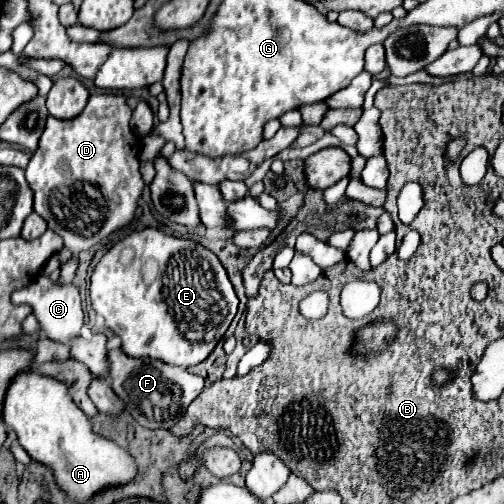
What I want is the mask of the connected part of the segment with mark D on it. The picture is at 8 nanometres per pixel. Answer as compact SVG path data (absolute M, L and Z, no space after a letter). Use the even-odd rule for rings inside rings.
M104 92L90 96L80 116L72 120L58 120L48 116L46 128L40 138L40 146L26 166L26 180L34 192L34 210L44 216L50 230L62 236L64 246L78 254L96 246L108 234L128 226L134 220L138 198L144 192L144 180L140 174L140 140L130 128L132 108L124 94Z

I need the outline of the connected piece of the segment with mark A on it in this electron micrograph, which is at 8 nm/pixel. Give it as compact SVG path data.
M34 368L18 372L14 376L14 380L10 382L10 386L6 390L6 398L4 398L4 422L8 428L12 428L16 432L22 448L34 460L50 466L56 474L56 482L78 502L86 502L92 494L96 494L108 486L126 484L136 476L136 464L130 458L130 454L124 448L120 448L118 444L92 432L88 416L84 412L80 412L80 408L76 408L76 404L68 396L68 388L64 388L64 384L60 384L60 380L52 380L50 376L44 376L44 374L36 372Z

